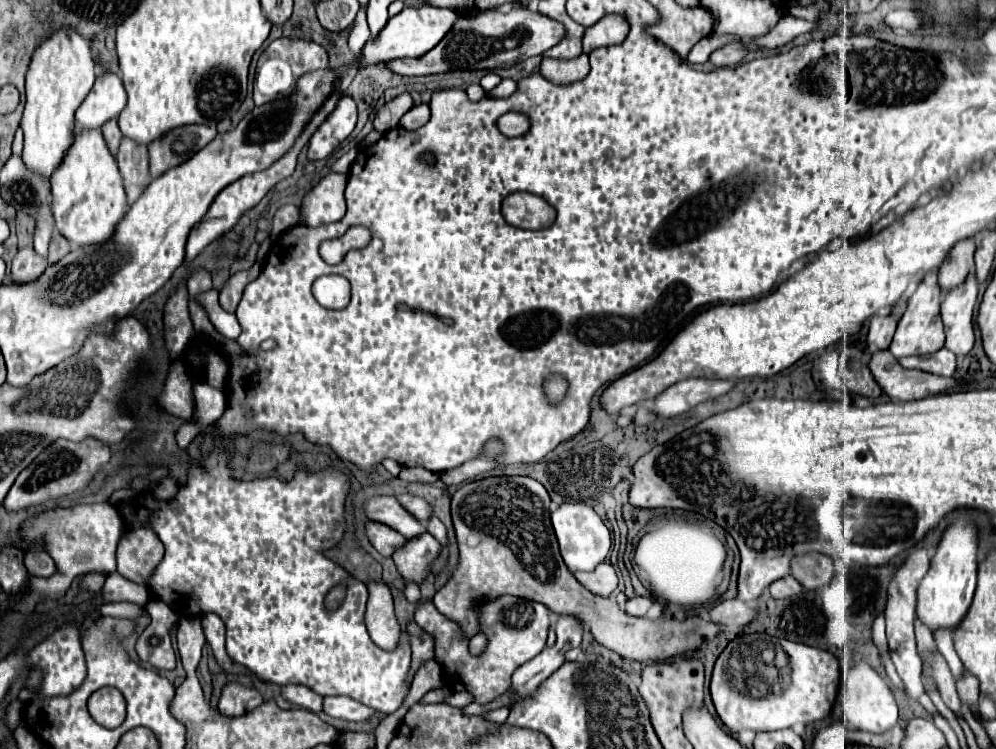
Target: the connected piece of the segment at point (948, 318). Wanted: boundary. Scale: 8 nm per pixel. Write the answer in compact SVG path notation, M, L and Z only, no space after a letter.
M969 273L967 279L945 293L941 303L941 317L947 333L945 347L955 351L955 355L967 355L975 343L973 313L977 303L979 283L975 273Z

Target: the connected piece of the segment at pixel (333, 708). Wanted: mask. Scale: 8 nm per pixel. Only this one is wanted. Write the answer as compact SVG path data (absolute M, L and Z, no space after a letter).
M325 697L323 709L327 715L337 717L337 719L345 719L351 723L363 723L375 713L375 709L371 709L359 701L353 701L349 697Z

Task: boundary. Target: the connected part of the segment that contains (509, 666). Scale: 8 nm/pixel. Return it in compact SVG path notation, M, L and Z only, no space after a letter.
M503 595L491 603L485 603L479 609L479 615L481 615L481 633L485 633L489 639L485 653L479 657L469 655L467 647L469 641L463 639L459 627L451 619L441 615L431 601L421 603L417 607L415 623L435 637L435 661L443 667L447 685L453 691L469 689L469 693L473 693L477 703L489 703L511 687L511 675L517 667L521 667L525 661L533 659L543 651L549 633L551 611L541 603Z

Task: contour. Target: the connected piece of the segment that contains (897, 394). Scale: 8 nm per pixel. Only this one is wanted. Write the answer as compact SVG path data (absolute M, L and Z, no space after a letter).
M889 349L875 351L871 355L869 367L881 385L881 389L893 399L893 401L917 401L925 397L939 395L947 389L955 389L959 385L965 385L965 379L957 377L941 377L919 369L905 369L899 367L895 357Z

